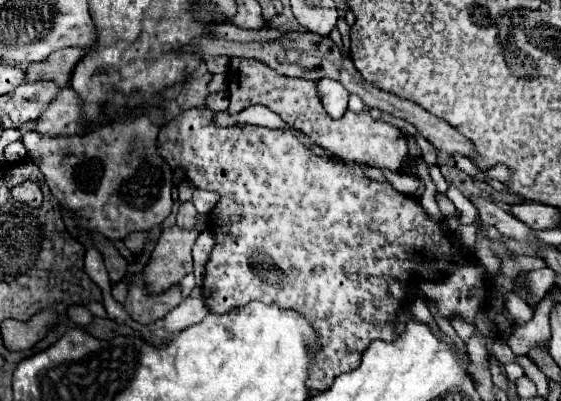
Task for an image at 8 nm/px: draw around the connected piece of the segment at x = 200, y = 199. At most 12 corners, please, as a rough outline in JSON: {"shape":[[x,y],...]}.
{"shape":[[195,189],[191,200],[199,214],[207,214],[216,192]]}

